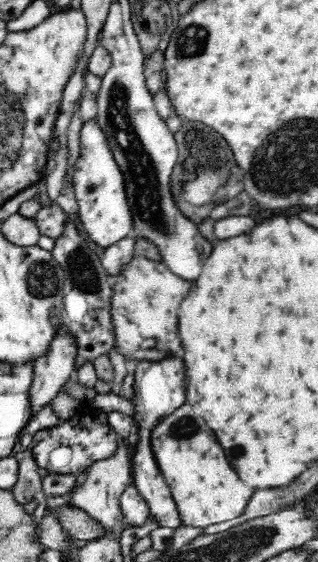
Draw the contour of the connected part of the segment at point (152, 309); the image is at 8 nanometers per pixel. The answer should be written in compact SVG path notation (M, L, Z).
M134 257L114 281L112 319L116 333L115 350L124 357L148 361L182 355L184 347L178 331L178 309L192 289L192 281L174 273L166 263L142 257Z

